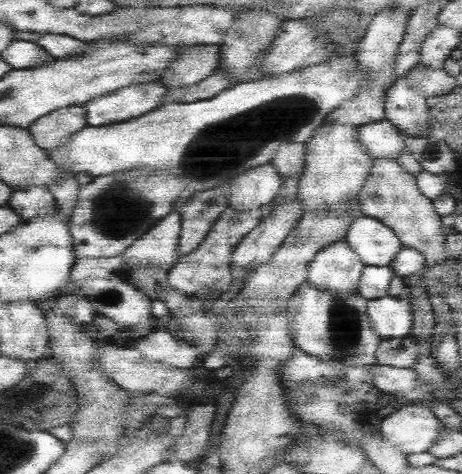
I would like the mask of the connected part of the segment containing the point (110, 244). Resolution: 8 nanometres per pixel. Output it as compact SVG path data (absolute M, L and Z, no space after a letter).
M169 171L113 173L95 177L89 185L83 185L77 207L69 217L77 259L119 257L125 253L141 235L165 219L165 215L173 213L173 203L177 203L183 187L185 183L175 173L169 175Z

